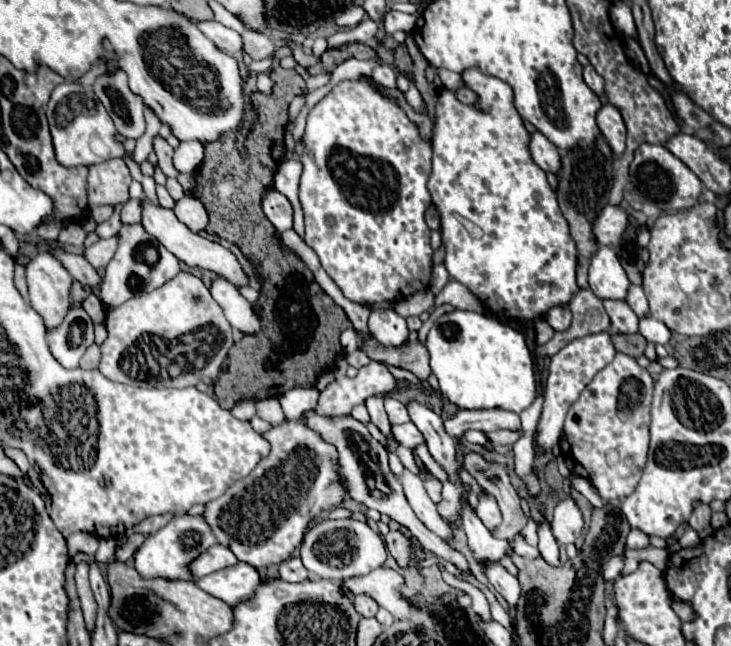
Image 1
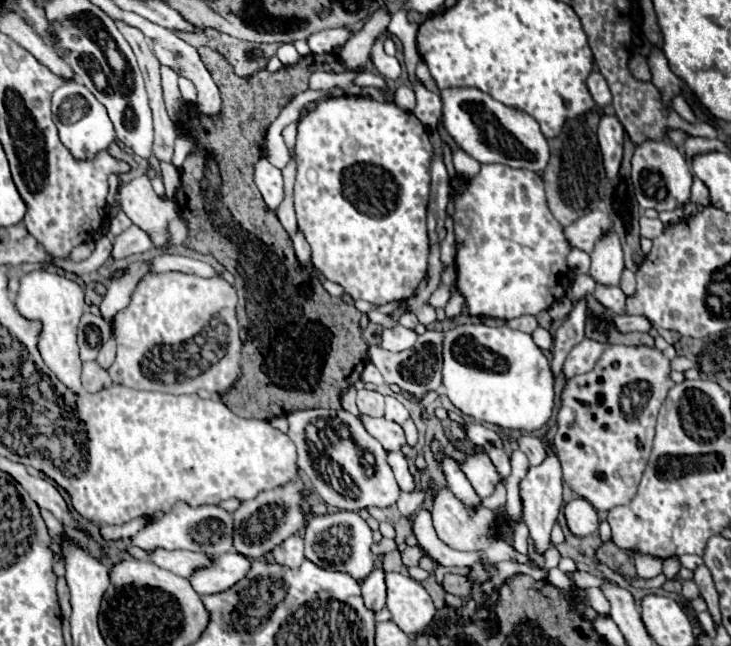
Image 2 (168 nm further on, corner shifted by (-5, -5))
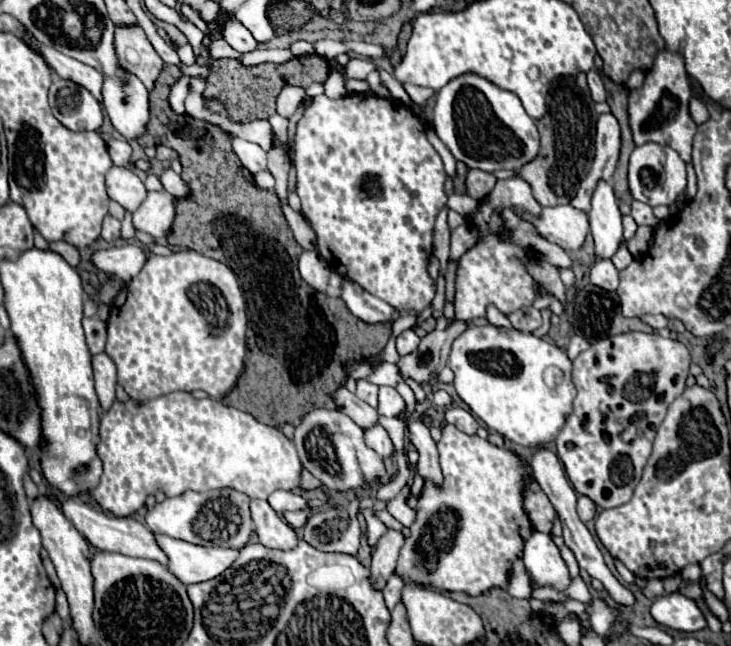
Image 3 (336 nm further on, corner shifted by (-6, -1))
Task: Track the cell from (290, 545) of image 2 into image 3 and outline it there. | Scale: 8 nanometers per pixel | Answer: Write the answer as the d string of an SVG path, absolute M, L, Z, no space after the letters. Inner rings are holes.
M250 501L252 519L256 525L256 533L260 537L260 543L268 549L280 549L290 551L298 543L298 533L276 515L276 511L268 505L268 501Z

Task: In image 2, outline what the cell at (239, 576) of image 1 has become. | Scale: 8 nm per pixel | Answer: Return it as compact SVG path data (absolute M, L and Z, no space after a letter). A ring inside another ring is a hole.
M219 553L209 555L209 559L209 567L201 567L189 577L193 589L199 595L225 591L227 587L231 587L231 583L237 583L239 579L243 579L243 575L247 575L249 559L241 553Z

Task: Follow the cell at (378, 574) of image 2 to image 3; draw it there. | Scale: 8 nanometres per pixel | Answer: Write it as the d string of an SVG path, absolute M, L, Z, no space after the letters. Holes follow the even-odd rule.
M390 529L374 547L372 565L370 565L370 573L372 573L370 579L372 579L372 587L376 587L378 591L382 591L386 587L388 577L394 573L396 559L398 559L402 545L404 545L404 535Z

